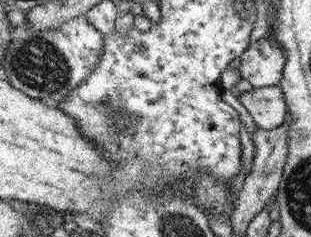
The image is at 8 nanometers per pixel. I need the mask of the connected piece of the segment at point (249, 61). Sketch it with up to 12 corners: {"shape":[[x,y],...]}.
{"shape":[[274,38],[250,43],[240,72],[254,88],[276,86],[287,63]]}

